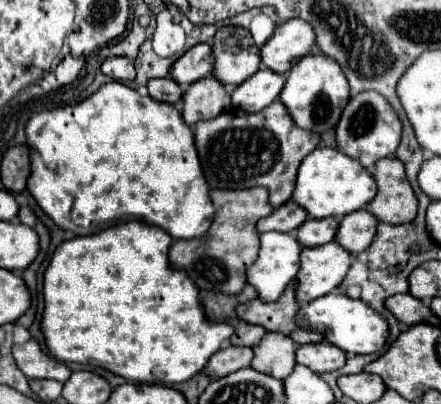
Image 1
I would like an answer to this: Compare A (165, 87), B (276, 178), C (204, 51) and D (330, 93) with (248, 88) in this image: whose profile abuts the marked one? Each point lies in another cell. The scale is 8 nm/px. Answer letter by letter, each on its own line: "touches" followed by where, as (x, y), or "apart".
A: apart
B: touches (254, 112)
C: apart
D: touches (282, 87)

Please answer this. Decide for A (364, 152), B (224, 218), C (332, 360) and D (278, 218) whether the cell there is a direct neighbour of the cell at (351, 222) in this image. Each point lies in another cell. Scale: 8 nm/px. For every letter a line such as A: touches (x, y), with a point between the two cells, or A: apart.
A: apart
B: apart
C: apart
D: apart

